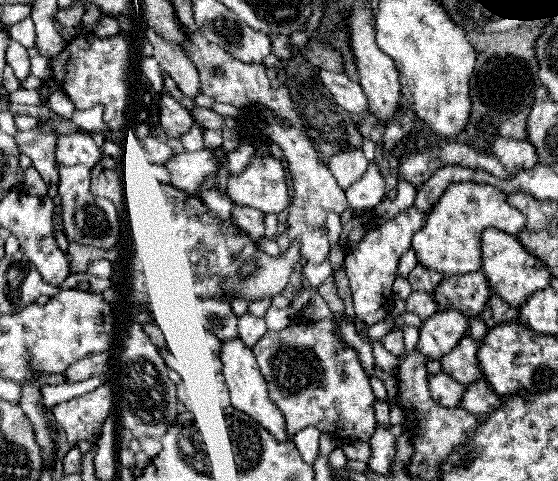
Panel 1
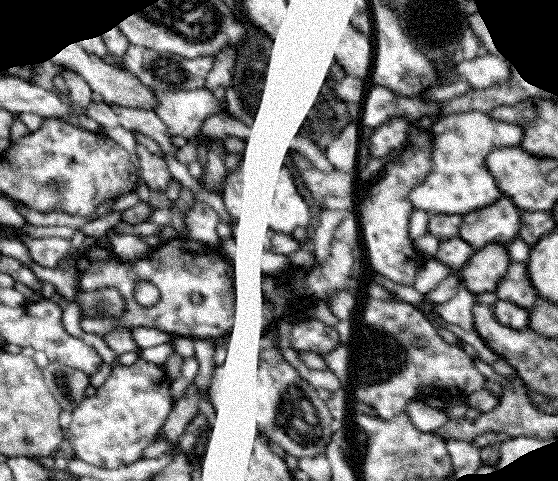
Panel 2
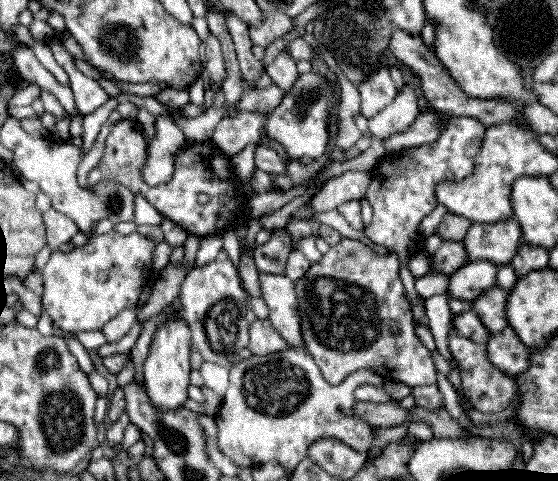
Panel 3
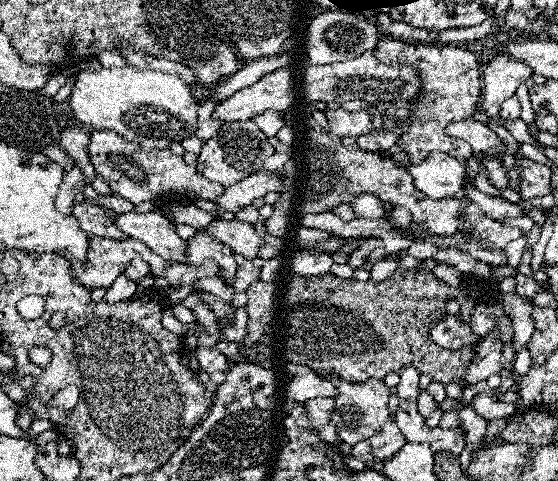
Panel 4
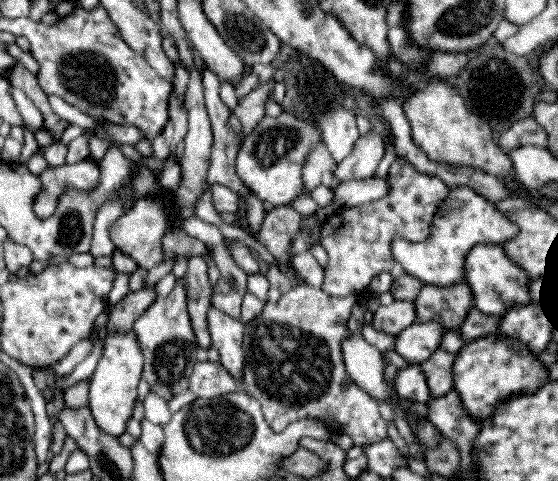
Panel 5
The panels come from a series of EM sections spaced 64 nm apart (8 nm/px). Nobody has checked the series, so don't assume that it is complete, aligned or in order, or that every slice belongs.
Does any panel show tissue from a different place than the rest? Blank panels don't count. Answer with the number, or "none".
4

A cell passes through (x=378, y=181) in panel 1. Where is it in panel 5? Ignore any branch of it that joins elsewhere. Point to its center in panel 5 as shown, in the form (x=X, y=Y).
(x=363, y=164)

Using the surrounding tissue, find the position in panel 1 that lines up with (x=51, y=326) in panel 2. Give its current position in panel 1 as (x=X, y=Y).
(x=38, y=218)

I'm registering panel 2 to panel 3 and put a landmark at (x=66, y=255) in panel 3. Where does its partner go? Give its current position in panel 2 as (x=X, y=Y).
(x=84, y=401)

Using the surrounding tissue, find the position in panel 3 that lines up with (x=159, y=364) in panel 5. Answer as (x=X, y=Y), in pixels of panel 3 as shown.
(x=210, y=323)

